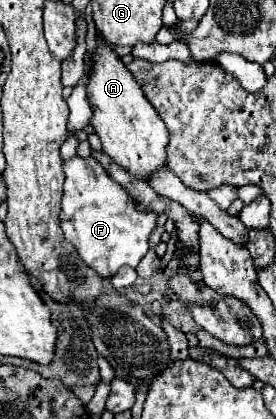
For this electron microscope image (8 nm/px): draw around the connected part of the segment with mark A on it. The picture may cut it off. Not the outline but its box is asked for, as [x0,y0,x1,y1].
[86,37,168,181]

